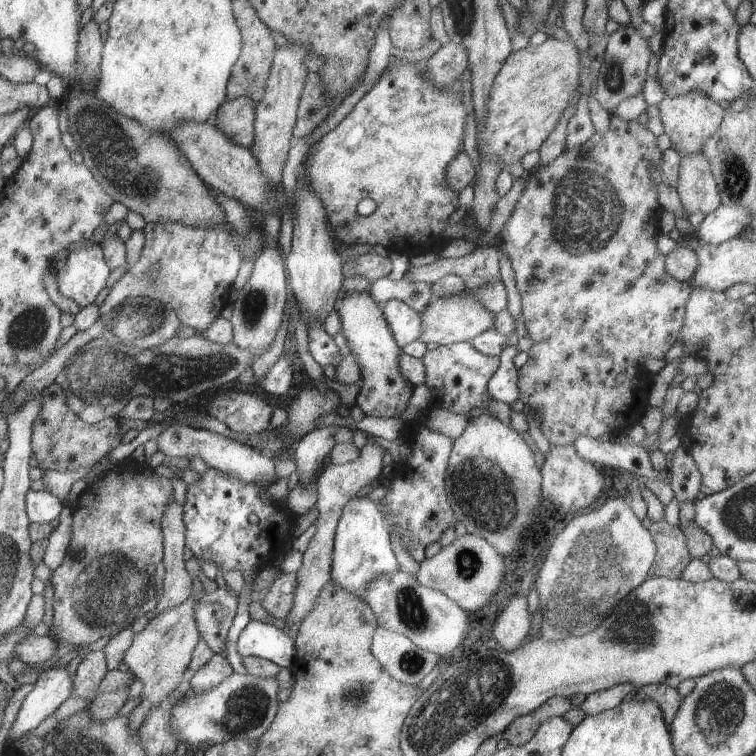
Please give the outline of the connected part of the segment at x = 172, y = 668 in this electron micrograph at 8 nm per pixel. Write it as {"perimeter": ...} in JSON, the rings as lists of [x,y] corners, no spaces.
{"perimeter":[[[191,596],[178,606],[158,613],[148,621],[142,632],[134,635],[130,648],[124,653],[123,662],[143,684],[140,704],[127,716],[134,733],[147,720],[151,709],[158,706],[168,694],[172,694],[182,682],[182,676],[192,660],[195,646],[202,638],[195,621],[195,604],[199,598],[200,596]]]}

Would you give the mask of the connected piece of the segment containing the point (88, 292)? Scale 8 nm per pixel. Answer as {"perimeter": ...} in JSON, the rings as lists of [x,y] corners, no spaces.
{"perimeter":[[[99,244],[86,250],[72,250],[64,268],[56,272],[58,290],[81,308],[91,305],[105,288],[110,272],[110,264]]]}

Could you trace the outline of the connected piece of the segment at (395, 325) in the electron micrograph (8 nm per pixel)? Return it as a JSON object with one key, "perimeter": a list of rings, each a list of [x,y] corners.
{"perimeter":[[[394,299],[389,300],[382,309],[401,348],[418,340],[422,327],[417,310]]]}

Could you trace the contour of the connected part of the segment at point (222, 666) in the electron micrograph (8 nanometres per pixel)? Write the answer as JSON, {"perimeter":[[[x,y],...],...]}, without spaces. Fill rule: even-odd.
{"perimeter":[[[214,653],[214,656],[200,670],[191,673],[190,692],[207,693],[230,677],[232,673],[234,668],[228,658],[222,653]]]}

